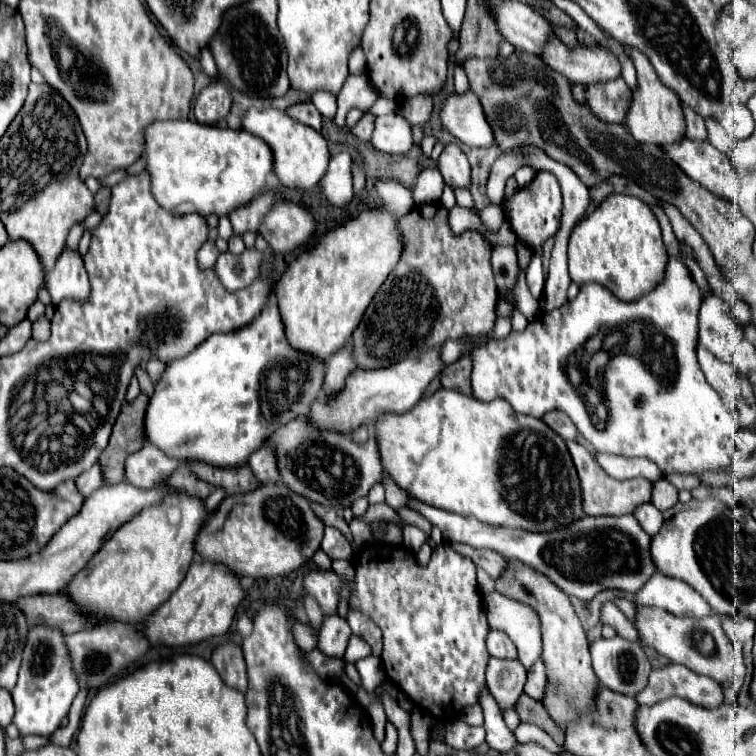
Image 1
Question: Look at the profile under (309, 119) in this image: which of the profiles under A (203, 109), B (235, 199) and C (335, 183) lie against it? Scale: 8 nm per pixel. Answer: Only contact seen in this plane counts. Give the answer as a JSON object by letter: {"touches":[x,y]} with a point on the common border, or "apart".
{"A":"apart","B":"apart","C":"apart"}

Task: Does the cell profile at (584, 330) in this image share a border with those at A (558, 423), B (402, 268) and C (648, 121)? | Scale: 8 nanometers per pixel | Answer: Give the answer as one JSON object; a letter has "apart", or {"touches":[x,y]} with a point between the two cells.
{"A":{"touches":[567,415]},"B":{"touches":[478,345]},"C":"apart"}

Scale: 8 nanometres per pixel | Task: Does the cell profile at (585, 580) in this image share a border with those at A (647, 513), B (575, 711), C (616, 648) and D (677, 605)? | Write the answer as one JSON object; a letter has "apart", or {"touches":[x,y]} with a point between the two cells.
{"A":{"touches":[641,526]},"B":{"touches":[541,573]},"C":"apart","D":{"touches":[645,583]}}

